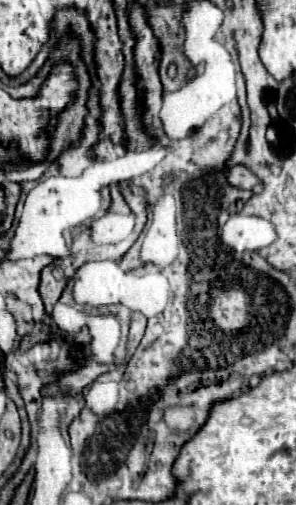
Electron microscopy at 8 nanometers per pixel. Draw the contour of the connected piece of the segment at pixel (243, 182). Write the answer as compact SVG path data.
M234 165L228 171L228 183L238 187L238 189L256 189L256 185L260 185L262 181L258 181L258 177L244 165Z

